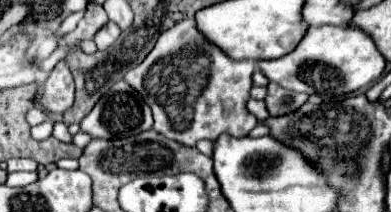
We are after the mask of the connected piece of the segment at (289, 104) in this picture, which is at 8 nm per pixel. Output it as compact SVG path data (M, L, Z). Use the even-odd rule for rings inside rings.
M269 83L267 89L269 89L269 93L267 93L265 103L267 103L271 117L281 117L285 113L293 113L309 99L309 95L287 91L287 89L279 87L277 83Z

